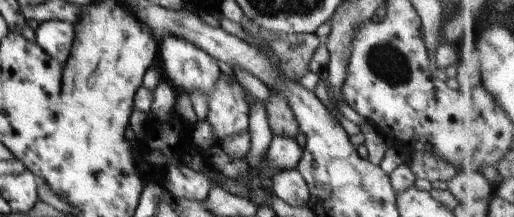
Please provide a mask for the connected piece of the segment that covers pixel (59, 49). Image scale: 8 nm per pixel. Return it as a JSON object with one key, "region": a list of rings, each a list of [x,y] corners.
{"region":[[[58,19],[44,21],[39,23],[35,30],[35,41],[60,66],[66,64],[72,40],[74,40],[74,28],[70,22]]]}

